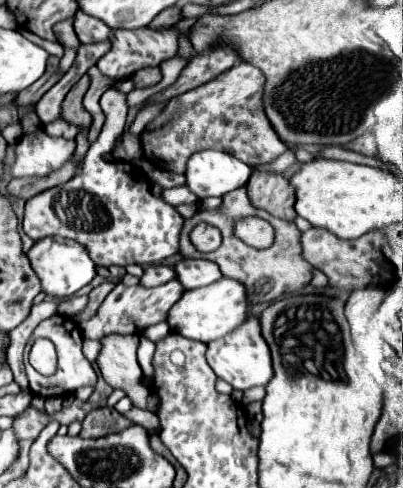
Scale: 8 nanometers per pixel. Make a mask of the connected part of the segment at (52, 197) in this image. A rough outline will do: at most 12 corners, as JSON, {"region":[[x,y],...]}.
{"region":[[100,99],[106,123],[82,171],[26,201],[30,239],[60,235],[96,265],[178,253],[182,215],[102,159],[128,101]]}

